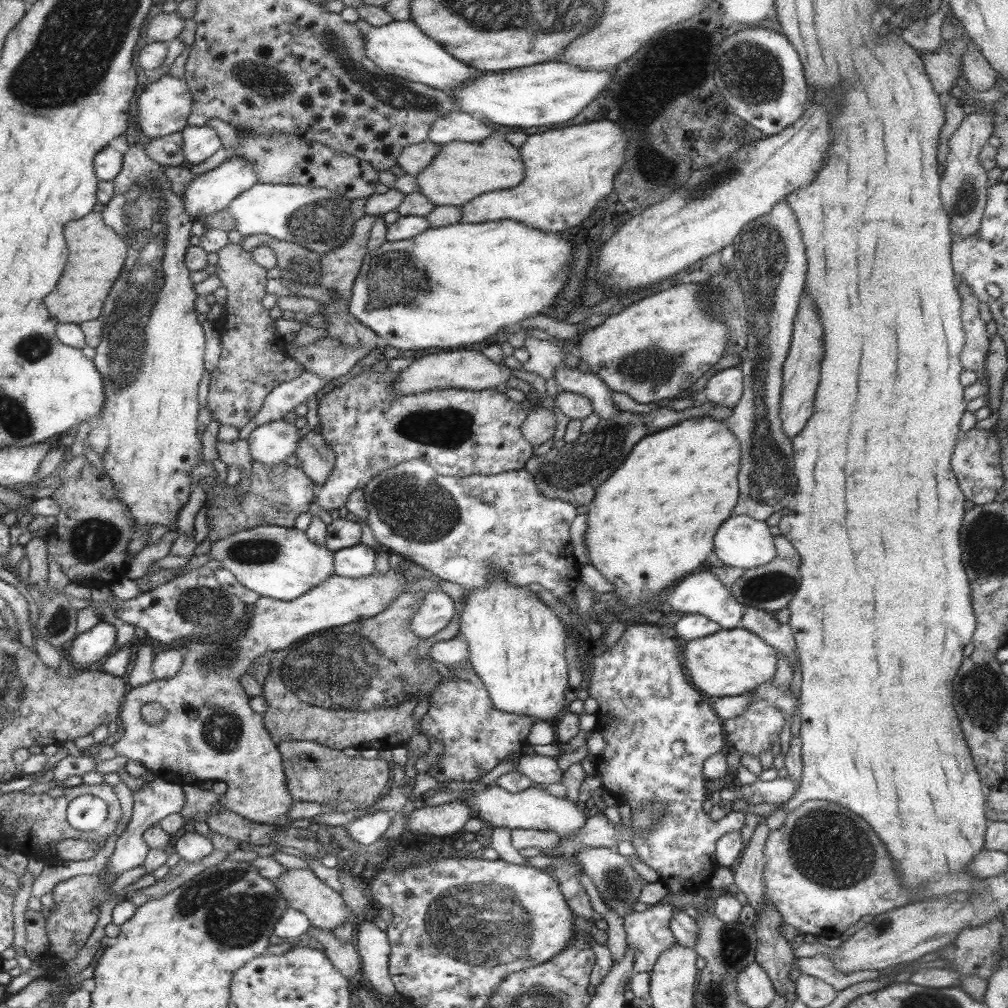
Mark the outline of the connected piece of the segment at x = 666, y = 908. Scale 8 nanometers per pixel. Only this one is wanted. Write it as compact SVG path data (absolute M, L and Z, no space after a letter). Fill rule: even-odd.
M663 904L623 917L626 946L635 952L633 973L651 972L659 955L675 945L670 930L673 911L683 912L683 908Z

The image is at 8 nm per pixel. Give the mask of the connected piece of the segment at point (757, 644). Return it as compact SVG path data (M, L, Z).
M744 628L719 629L703 638L686 641L683 664L695 688L704 695L716 697L739 696L755 690L759 684L773 680L776 650L762 638Z

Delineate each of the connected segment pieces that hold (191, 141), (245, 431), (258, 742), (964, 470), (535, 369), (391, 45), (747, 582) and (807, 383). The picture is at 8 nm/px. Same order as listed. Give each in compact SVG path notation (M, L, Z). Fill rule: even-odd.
M206 125L185 126L180 133L183 156L191 165L199 164L222 147L215 130Z
M304 370L293 380L275 386L256 416L238 430L239 439L246 439L254 428L262 424L283 419L287 412L294 411L297 405L305 403L311 394L315 395L317 390L319 392L321 388L325 388L327 382L325 378L319 378Z
M391 569L385 574L374 571L369 576L361 578L345 578L333 574L297 599L280 601L271 597L259 597L253 603L251 612L249 611L247 626L241 634L223 637L211 643L189 641L181 650L183 663L178 674L168 679L153 679L128 691L120 715L124 733L117 743L112 745L113 750L118 756L141 763L154 779L171 784L198 785L207 780L223 782L227 786L227 791L217 800L221 808L256 824L288 827L291 821L286 815L293 801L285 787L281 756L267 728L263 727L262 714L257 714L249 708L249 696L239 684L239 676L246 674L258 656L287 648L289 644L315 631L373 618L391 606L393 599L409 587L409 579L412 578ZM149 702L161 704L165 708L165 717L159 723L147 723L141 718L140 708Z
M971 428L963 432L951 456L951 468L958 484L966 493L967 500L974 505L994 504L993 498L1003 488L1004 478L1001 468L1001 454L996 432L991 429Z
M527 337L521 348L527 351L530 357L530 362L526 366L526 369L545 380L546 395L555 399L558 391L552 375L555 368L563 364L565 353L557 348L553 341L537 340L537 338Z
M357 19L354 24L367 40L366 56L383 69L383 72L391 73L394 77L415 82L419 86L449 92L477 75L478 71L475 68L455 60L455 57L451 56L438 41L431 40L410 20L391 21L379 27L369 25L367 21L361 19Z
M777 535L774 543L777 556L763 566L745 569L742 575L728 587L730 596L733 596L744 607L751 606L769 613L785 608L787 603L794 598L795 591L799 590L799 583L801 583L802 578L799 573L801 558L790 543L785 536Z
M804 293L800 301L799 317L795 320L795 340L791 340L791 356L787 356L782 366L782 399L778 420L782 423L783 432L790 439L802 432L814 413L815 391L818 390L825 355L822 327L811 300Z

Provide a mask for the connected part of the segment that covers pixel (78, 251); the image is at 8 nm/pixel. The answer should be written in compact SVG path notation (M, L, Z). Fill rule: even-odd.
M99 211L67 223L65 233L71 254L58 288L46 299L46 308L59 323L83 324L100 319L113 284L121 277L128 258L127 241L106 223Z

